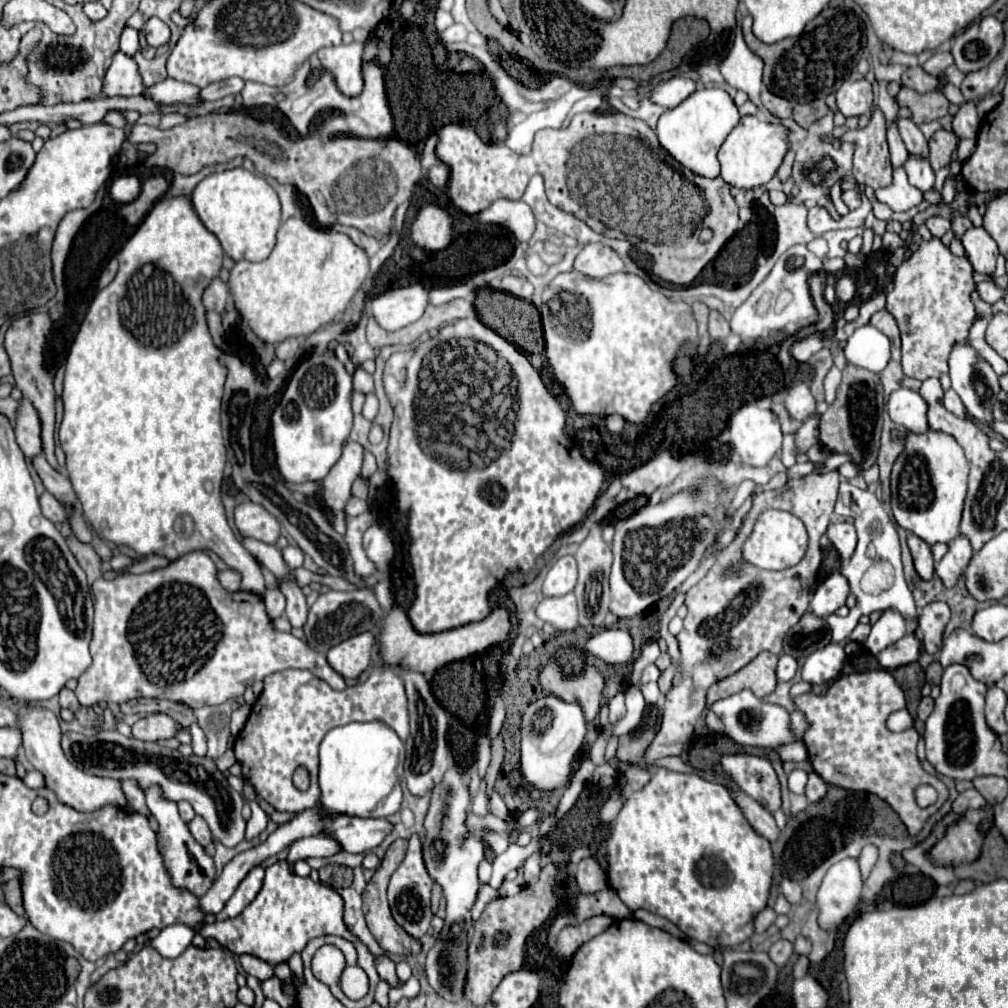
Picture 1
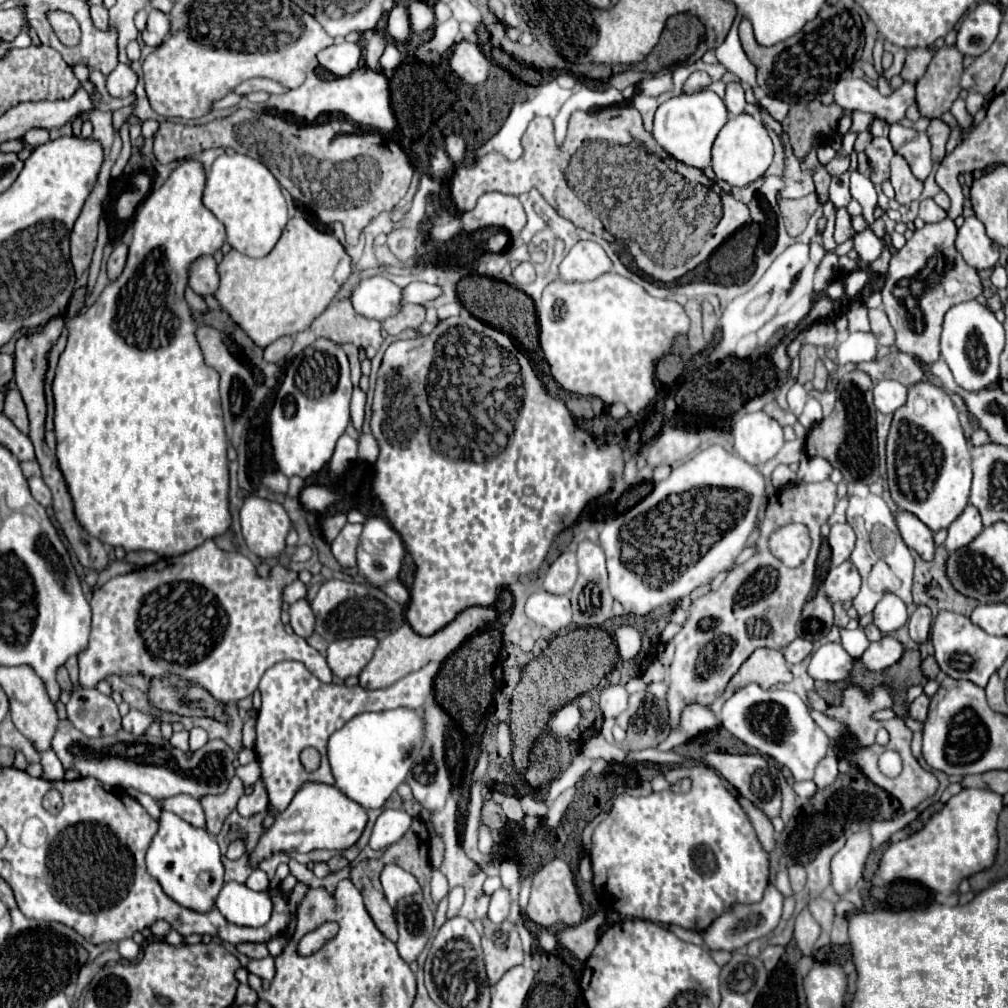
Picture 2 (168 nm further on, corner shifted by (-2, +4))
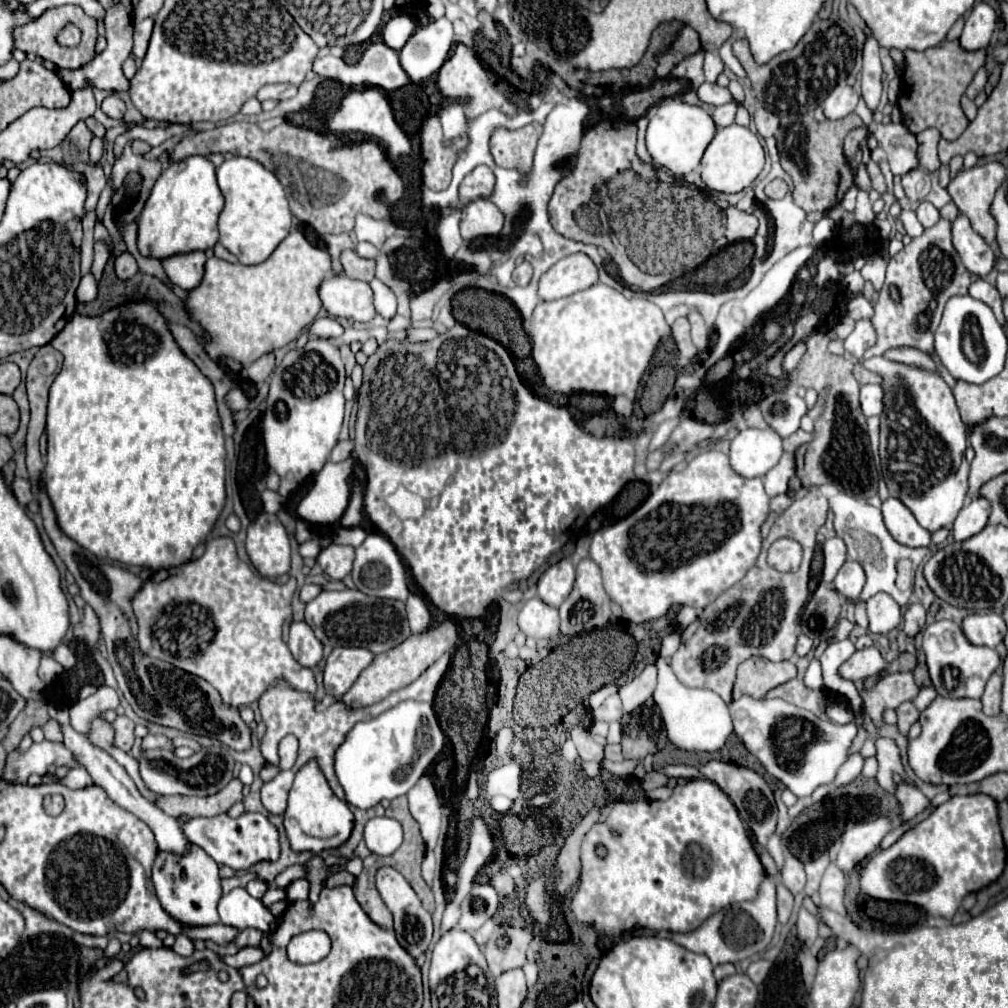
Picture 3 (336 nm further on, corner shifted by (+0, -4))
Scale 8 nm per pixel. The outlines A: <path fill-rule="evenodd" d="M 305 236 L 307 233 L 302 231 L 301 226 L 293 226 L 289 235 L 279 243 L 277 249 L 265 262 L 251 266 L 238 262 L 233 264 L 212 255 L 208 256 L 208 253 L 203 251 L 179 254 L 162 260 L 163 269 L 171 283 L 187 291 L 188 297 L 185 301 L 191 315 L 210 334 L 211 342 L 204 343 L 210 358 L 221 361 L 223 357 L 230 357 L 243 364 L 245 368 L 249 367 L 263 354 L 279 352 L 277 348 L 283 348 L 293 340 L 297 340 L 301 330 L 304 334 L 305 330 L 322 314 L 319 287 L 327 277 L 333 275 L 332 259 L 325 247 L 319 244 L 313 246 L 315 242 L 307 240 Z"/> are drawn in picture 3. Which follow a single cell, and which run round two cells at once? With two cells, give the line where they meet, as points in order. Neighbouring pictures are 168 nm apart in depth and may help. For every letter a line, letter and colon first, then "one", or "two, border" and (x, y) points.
A: two, border (208, 256), (204, 263), (204, 273), (200, 284), (187, 292)

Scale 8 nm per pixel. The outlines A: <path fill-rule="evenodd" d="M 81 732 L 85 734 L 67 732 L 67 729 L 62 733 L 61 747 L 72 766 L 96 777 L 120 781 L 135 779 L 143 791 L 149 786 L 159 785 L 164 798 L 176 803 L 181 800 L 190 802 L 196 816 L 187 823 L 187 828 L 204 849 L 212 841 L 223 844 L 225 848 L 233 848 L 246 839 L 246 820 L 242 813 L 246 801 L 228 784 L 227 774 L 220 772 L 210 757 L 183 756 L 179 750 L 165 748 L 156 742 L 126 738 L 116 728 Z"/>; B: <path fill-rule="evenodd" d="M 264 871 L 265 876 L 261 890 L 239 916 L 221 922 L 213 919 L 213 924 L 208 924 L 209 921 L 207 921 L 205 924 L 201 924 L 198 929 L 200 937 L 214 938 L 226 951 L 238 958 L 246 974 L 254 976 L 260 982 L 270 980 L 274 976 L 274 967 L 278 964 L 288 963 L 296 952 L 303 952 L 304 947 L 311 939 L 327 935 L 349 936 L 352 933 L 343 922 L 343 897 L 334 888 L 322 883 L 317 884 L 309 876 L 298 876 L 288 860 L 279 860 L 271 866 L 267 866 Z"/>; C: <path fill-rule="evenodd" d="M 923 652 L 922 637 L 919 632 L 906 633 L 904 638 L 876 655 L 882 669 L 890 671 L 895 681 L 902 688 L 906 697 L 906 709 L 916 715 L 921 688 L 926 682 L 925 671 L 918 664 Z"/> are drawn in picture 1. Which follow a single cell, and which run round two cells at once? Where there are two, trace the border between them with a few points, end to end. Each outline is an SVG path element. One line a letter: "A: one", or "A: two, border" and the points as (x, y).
A: two, border (196, 815), (198, 814), (204, 819), (213, 840)
B: two, border (238, 958), (243, 953), (249, 953), (263, 959), (273, 967)
C: two, border (917, 662), (913, 661), (900, 665), (890, 671)

